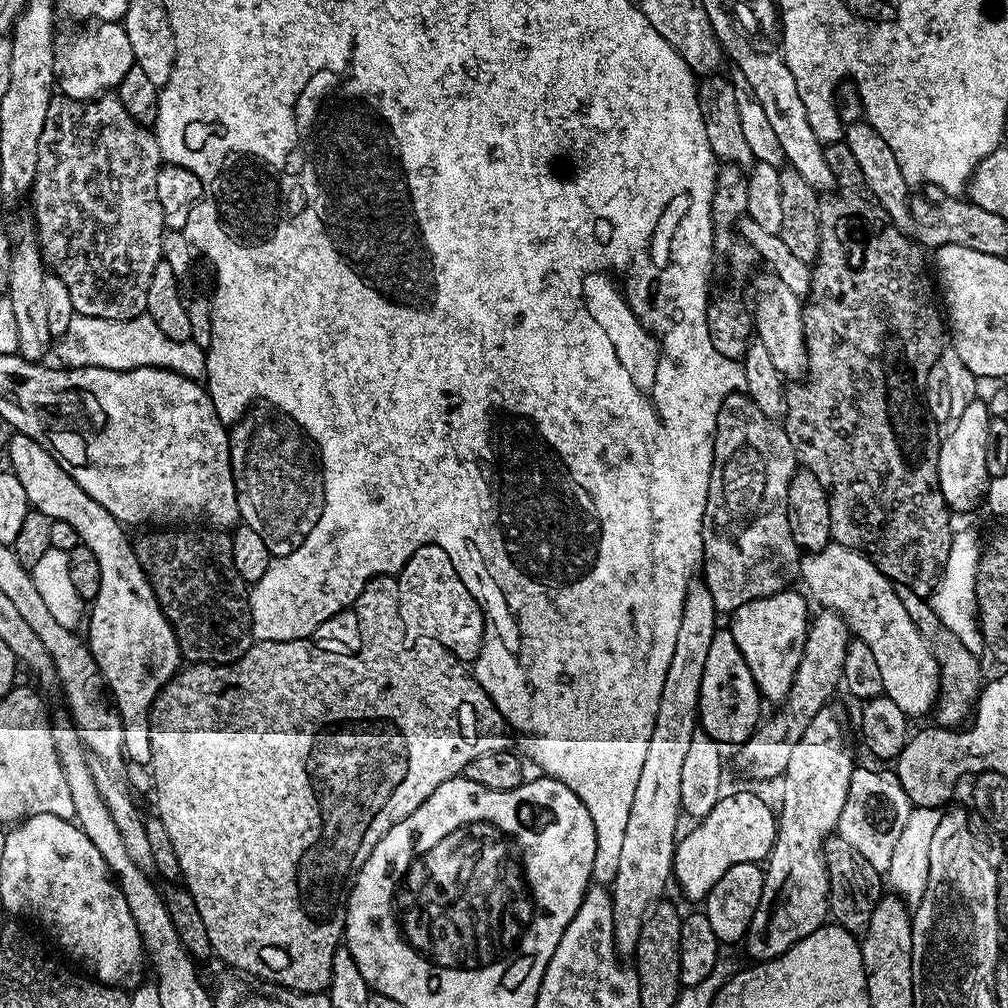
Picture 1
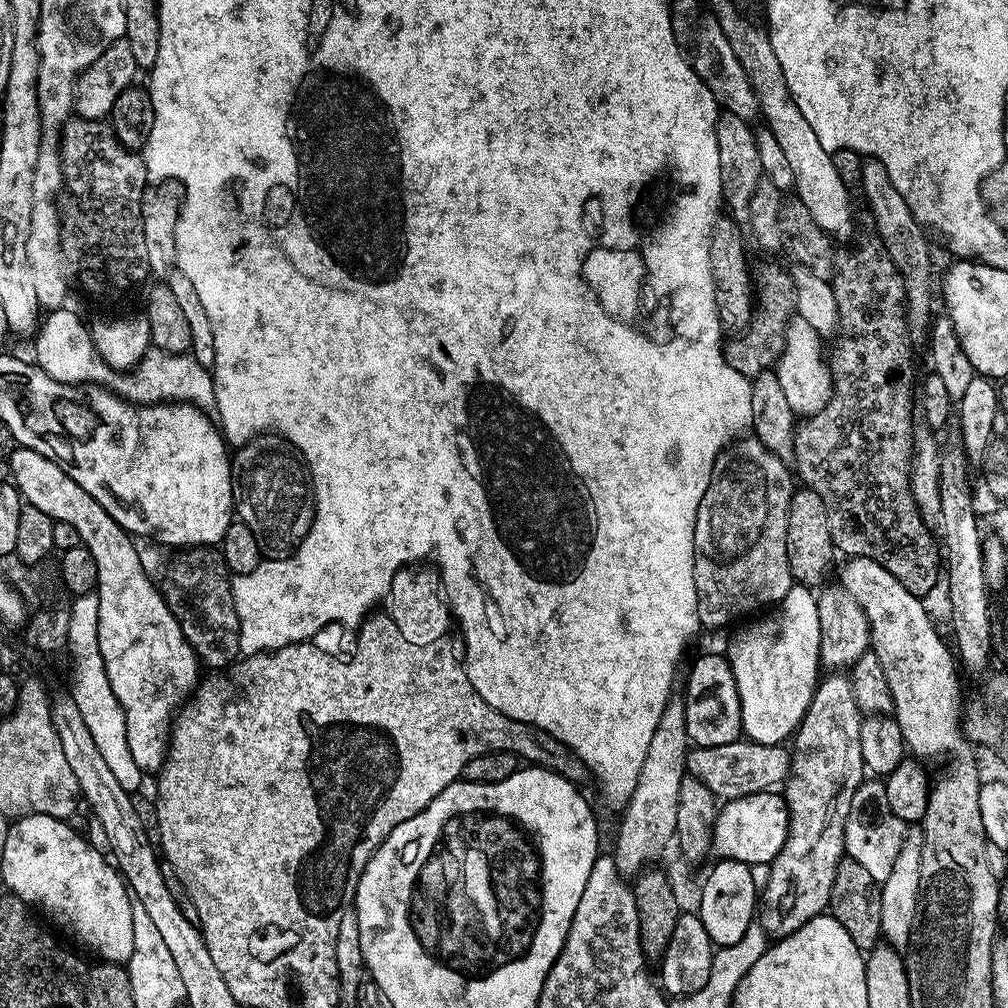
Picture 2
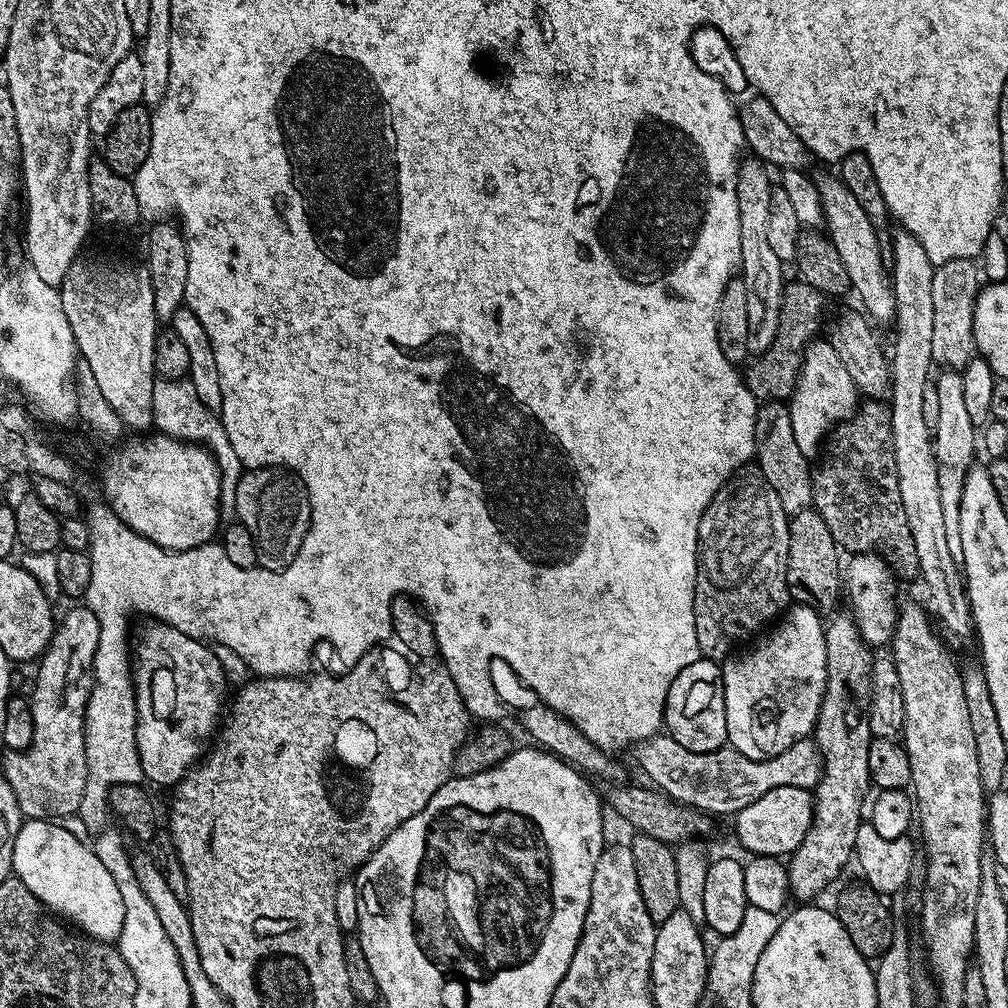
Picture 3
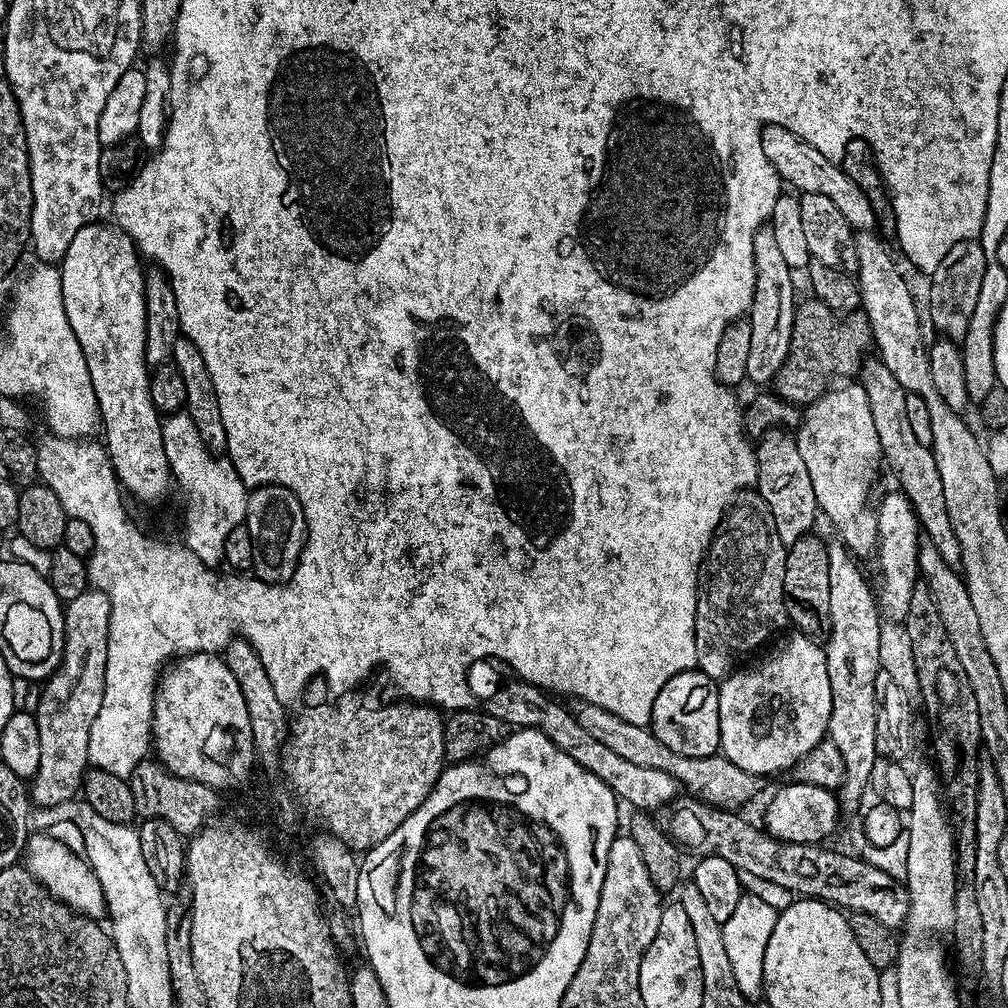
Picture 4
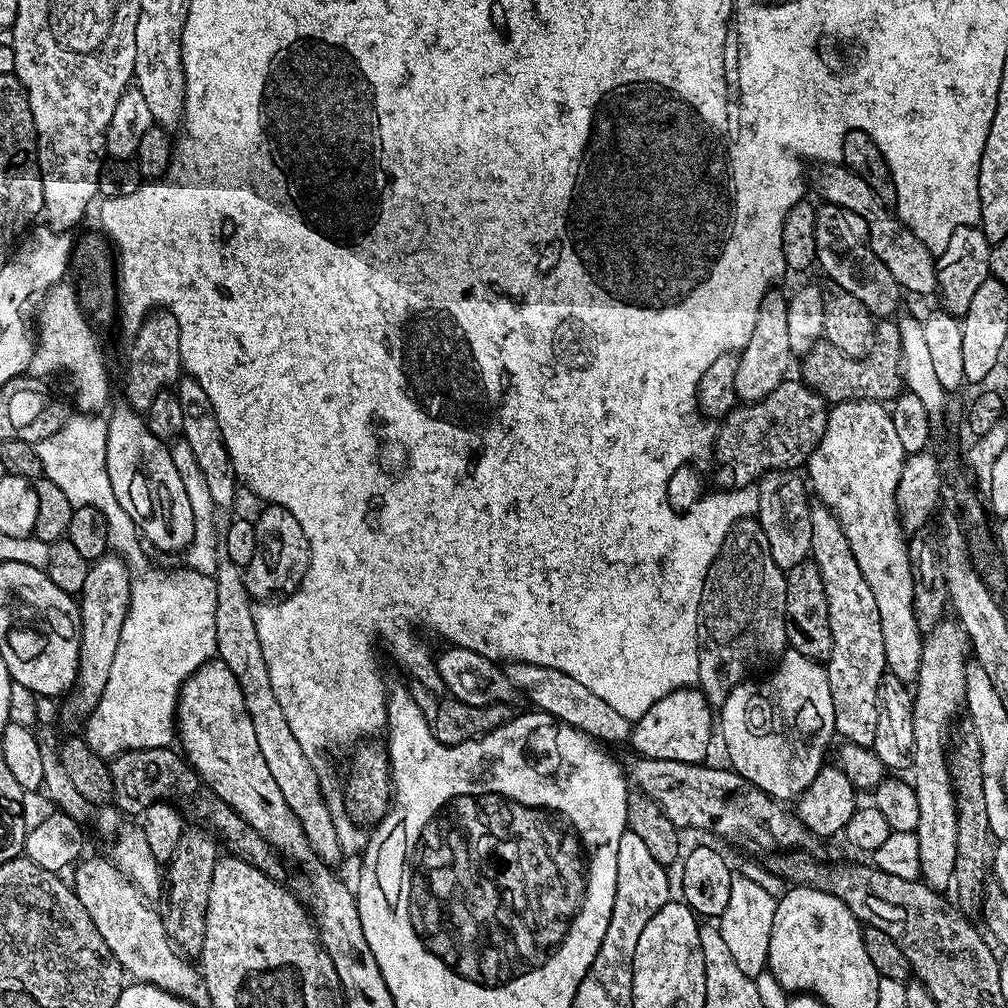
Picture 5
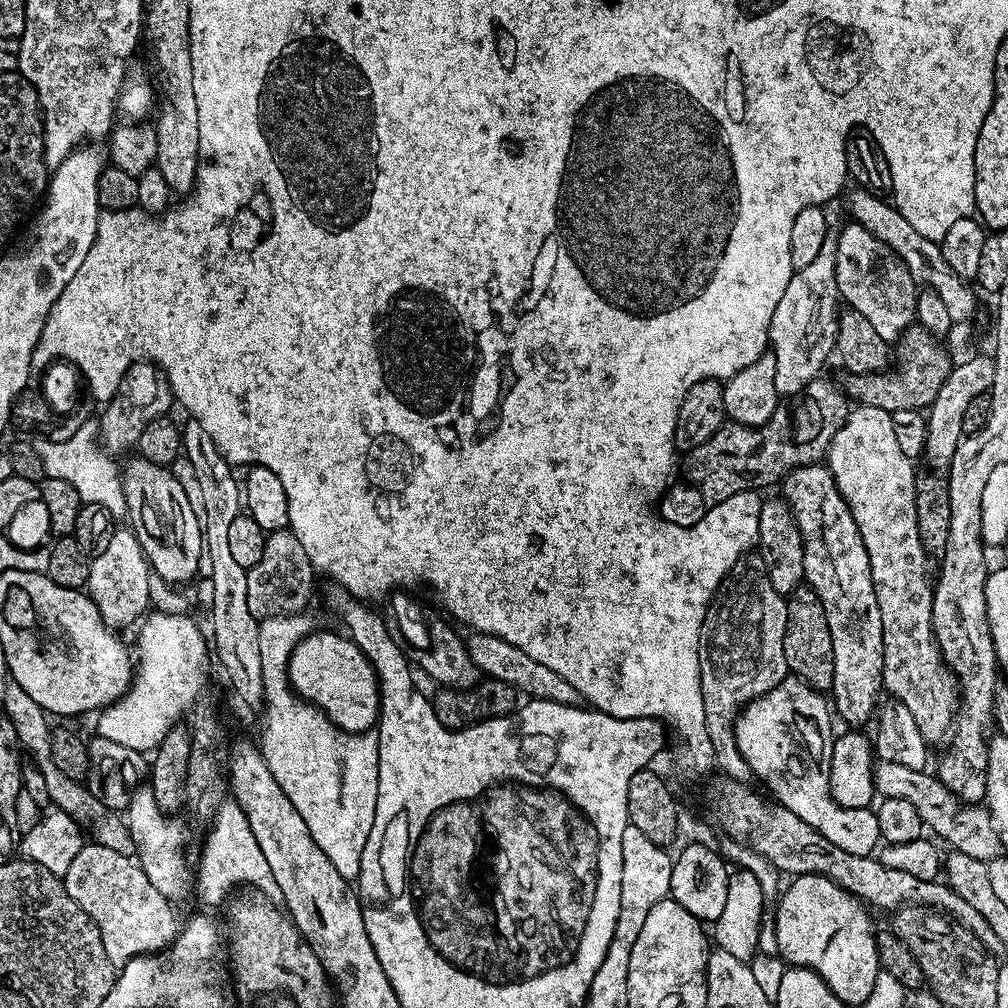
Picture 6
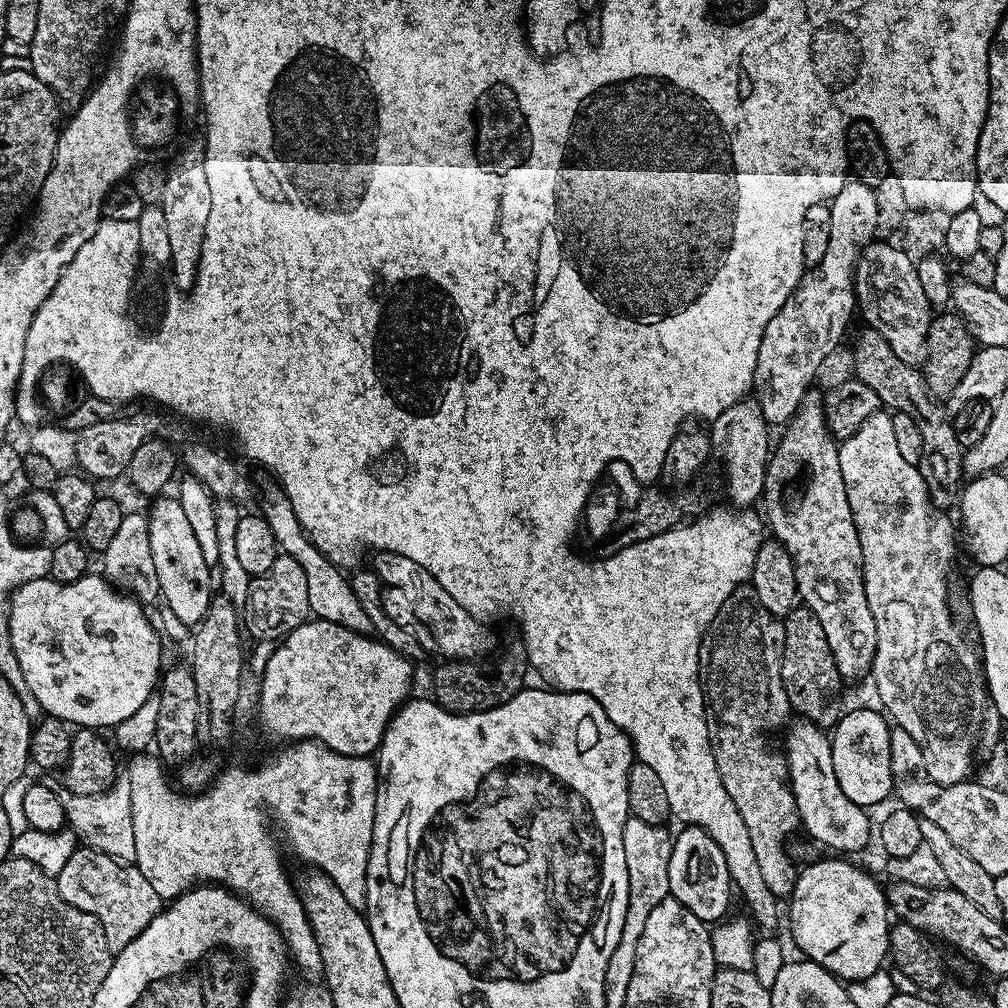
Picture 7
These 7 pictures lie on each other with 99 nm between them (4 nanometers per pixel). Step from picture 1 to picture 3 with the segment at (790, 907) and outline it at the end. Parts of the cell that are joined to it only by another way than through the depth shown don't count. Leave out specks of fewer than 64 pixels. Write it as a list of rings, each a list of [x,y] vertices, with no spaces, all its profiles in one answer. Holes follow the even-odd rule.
[[[833,615],[824,630],[826,690],[814,729],[814,739],[824,759],[824,773],[814,789],[812,825],[786,864],[789,893],[797,896],[800,902],[815,901],[812,899],[831,880],[839,878],[840,868],[846,867],[848,860],[850,864],[862,823],[860,811],[864,808],[864,791],[870,788],[868,743],[874,737],[868,729],[868,717],[874,656],[869,645],[860,637],[856,621],[851,615],[840,615]]]

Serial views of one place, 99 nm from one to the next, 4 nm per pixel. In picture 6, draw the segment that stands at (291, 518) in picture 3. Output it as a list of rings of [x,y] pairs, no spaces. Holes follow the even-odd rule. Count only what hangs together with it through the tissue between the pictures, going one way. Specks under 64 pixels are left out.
[[[281,530],[267,533],[262,559],[254,562],[247,573],[246,602],[250,606],[250,614],[254,614],[257,620],[269,620],[272,616],[290,616],[305,611],[304,607],[312,596],[314,569],[295,532]]]

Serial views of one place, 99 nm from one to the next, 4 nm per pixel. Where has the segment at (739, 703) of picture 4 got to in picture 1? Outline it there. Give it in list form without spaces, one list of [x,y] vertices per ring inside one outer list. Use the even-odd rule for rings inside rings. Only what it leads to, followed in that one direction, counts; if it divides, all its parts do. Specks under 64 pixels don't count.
[[[796,590],[775,592],[766,598],[746,602],[738,606],[730,616],[732,637],[738,650],[742,650],[746,666],[750,666],[750,674],[754,674],[756,681],[776,680],[780,672],[785,672],[785,681],[778,694],[778,700],[782,702],[788,699],[788,691],[794,682],[794,672],[802,662],[802,650],[806,646],[810,623],[809,601],[804,601],[798,593],[792,591]]]

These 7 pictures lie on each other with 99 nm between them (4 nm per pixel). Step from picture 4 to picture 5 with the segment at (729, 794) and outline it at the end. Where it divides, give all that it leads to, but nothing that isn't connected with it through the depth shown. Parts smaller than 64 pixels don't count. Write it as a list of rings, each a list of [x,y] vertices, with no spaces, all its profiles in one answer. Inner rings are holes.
[[[517,660],[509,663],[506,668],[510,682],[514,682],[517,691],[532,702],[533,709],[550,714],[564,724],[574,726],[595,740],[607,744],[620,744],[629,739],[634,727],[633,721],[628,717],[618,714],[614,706],[604,699],[598,698],[594,690],[582,686],[575,678],[570,678],[562,670],[554,670],[554,666],[534,666],[530,662]]]

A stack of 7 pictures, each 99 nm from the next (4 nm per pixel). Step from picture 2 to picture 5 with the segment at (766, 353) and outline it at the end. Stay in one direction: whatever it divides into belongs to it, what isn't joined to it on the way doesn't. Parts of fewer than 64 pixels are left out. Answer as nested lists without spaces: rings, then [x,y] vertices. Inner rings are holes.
[[[884,318],[879,321],[878,324],[878,335],[875,337],[872,349],[865,354],[861,360],[858,358],[850,358],[846,354],[842,354],[842,350],[838,350],[834,346],[830,346],[827,342],[819,342],[813,345],[812,349],[808,352],[803,353],[802,360],[804,365],[801,366],[799,375],[805,384],[809,386],[813,391],[817,392],[821,398],[827,401],[829,405],[840,404],[843,400],[879,400],[881,402],[891,402],[900,395],[902,391],[902,377],[900,374],[900,326],[895,319]]]

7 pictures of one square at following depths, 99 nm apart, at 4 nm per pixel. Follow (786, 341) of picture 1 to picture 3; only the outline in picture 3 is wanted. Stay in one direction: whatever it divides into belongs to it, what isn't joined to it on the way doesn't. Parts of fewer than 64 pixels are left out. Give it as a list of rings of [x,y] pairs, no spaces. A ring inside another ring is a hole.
[[[817,338],[804,349],[800,377],[796,379],[796,388],[787,405],[790,410],[790,426],[794,430],[794,442],[798,442],[798,450],[802,450],[802,454],[809,458],[815,457],[821,451],[832,429],[849,420],[856,411],[858,393],[854,378],[850,378],[842,358],[838,358],[838,350],[834,350],[827,339]]]

